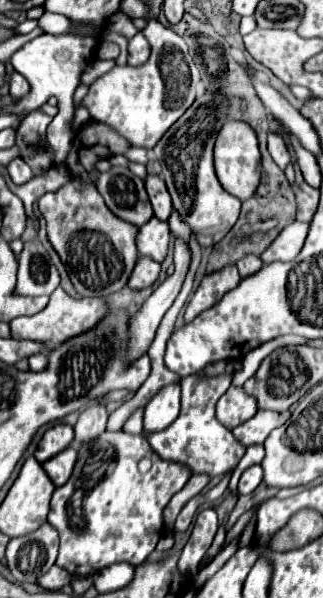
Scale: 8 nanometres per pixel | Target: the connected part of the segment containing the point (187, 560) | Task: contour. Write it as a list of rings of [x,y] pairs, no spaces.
[[[211,508],[201,510],[197,520],[195,520],[191,538],[185,544],[185,548],[181,552],[181,558],[179,558],[179,570],[181,572],[185,572],[189,576],[197,574],[197,564],[201,562],[203,554],[211,546],[215,534],[217,534],[217,528],[219,528],[219,522],[217,522],[215,510],[211,510]]]

